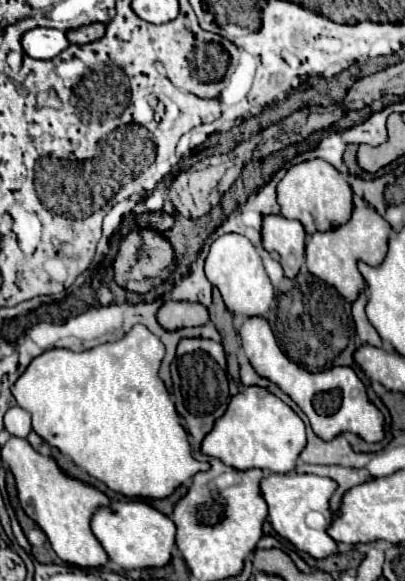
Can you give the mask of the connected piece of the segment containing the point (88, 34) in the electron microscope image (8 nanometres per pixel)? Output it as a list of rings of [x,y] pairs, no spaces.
[[[90,23],[90,25],[82,25],[78,29],[70,29],[66,31],[66,37],[70,43],[78,43],[78,45],[84,45],[84,43],[90,43],[90,41],[96,41],[104,35],[104,23]]]

